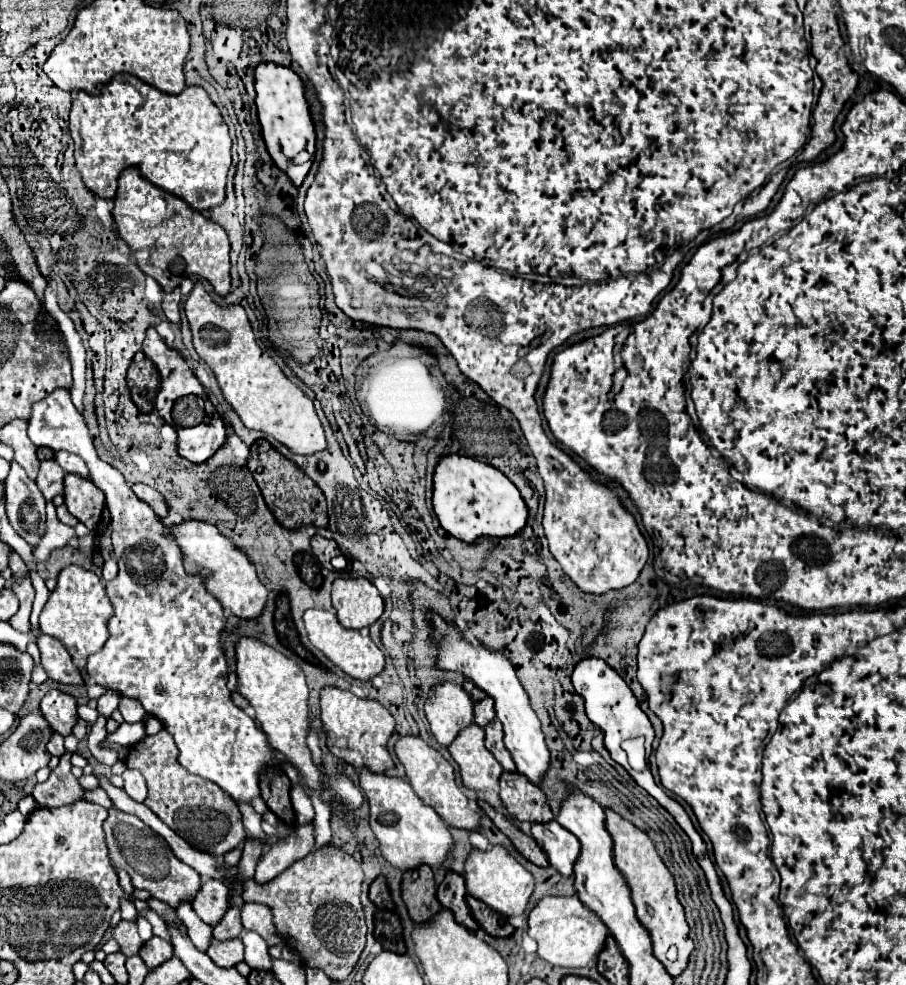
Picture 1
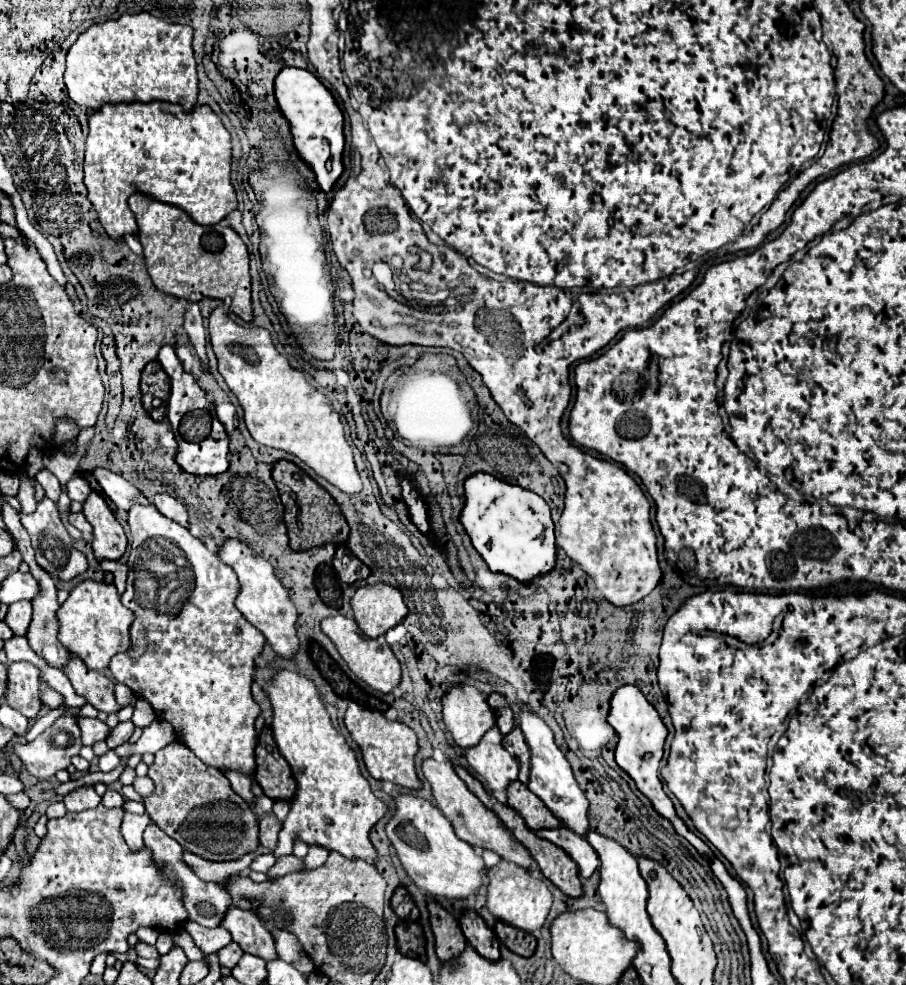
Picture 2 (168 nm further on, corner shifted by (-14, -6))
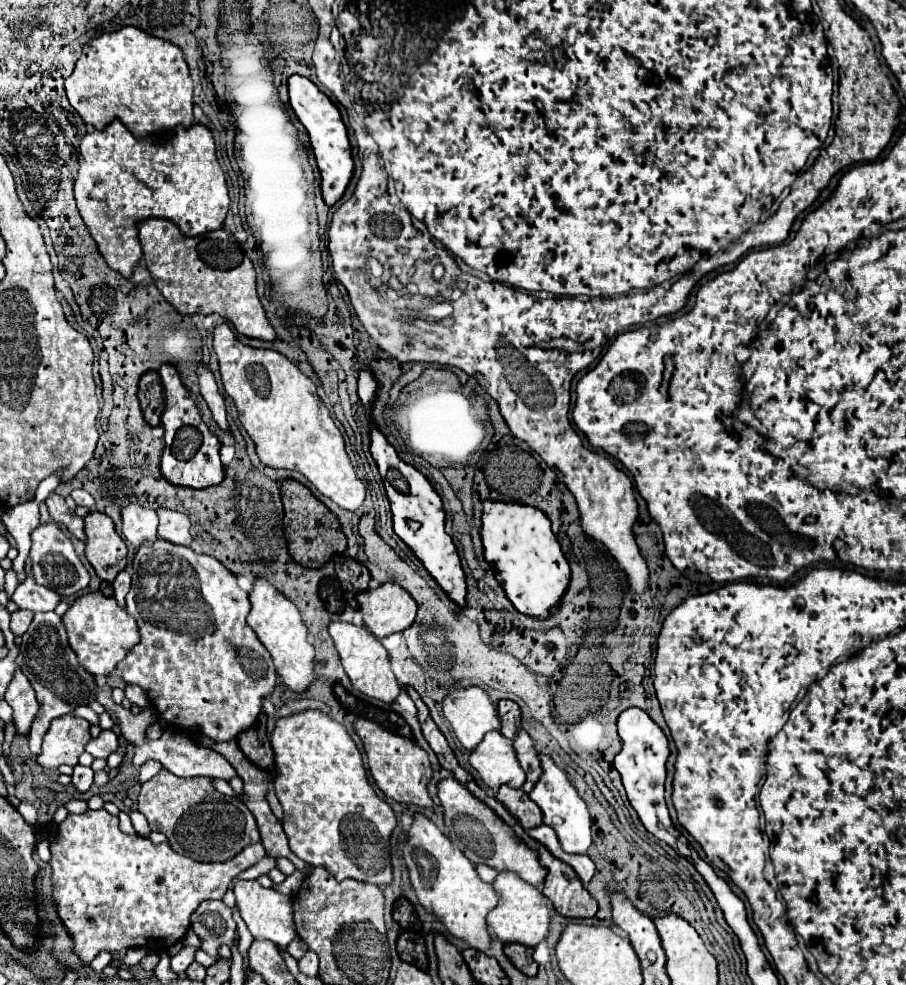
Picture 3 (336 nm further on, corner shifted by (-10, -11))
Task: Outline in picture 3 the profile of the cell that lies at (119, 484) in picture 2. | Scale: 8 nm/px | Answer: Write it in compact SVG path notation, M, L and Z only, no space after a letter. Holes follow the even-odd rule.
M134 503L124 507L120 511L120 517L122 517L122 533L134 547L138 547L140 543L152 543L156 539L158 517L154 509Z

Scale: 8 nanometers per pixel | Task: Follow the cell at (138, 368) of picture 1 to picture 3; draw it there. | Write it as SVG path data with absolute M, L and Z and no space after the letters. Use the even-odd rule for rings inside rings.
M148 371L142 375L138 399L140 399L140 407L148 425L152 427L160 425L160 417L164 413L166 401L164 401L164 391L162 391L162 379L156 371Z

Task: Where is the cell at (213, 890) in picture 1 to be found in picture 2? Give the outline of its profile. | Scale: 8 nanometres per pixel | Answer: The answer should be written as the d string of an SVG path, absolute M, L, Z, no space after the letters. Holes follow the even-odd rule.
M232 906L224 920L222 926L226 930L230 930L234 942L248 954L254 954L262 960L274 960L278 958L276 948L274 948L274 938L268 932L268 928L264 928L258 920L258 916L254 912L248 910L240 910L236 906Z

